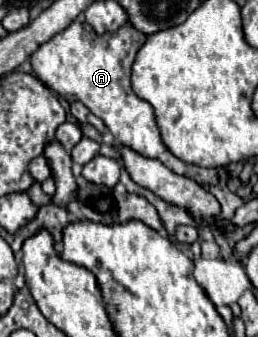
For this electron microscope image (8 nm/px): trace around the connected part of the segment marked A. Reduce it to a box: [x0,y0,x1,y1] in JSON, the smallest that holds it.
[32,20,218,184]

